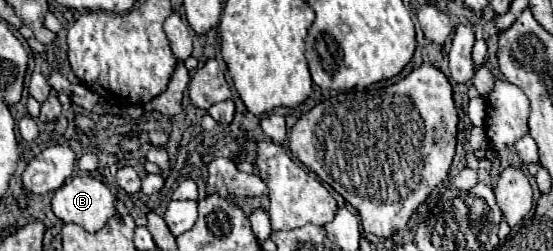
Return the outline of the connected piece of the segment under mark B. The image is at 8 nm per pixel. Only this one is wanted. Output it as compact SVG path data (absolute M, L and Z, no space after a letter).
M77 175L77 177L69 179L63 187L59 187L55 191L55 197L51 201L51 207L53 207L53 213L61 221L65 221L65 223L77 223L85 231L95 233L95 231L101 231L105 227L105 223L117 213L115 201L117 201L115 195L109 191L109 187L105 183L97 181L91 175Z

